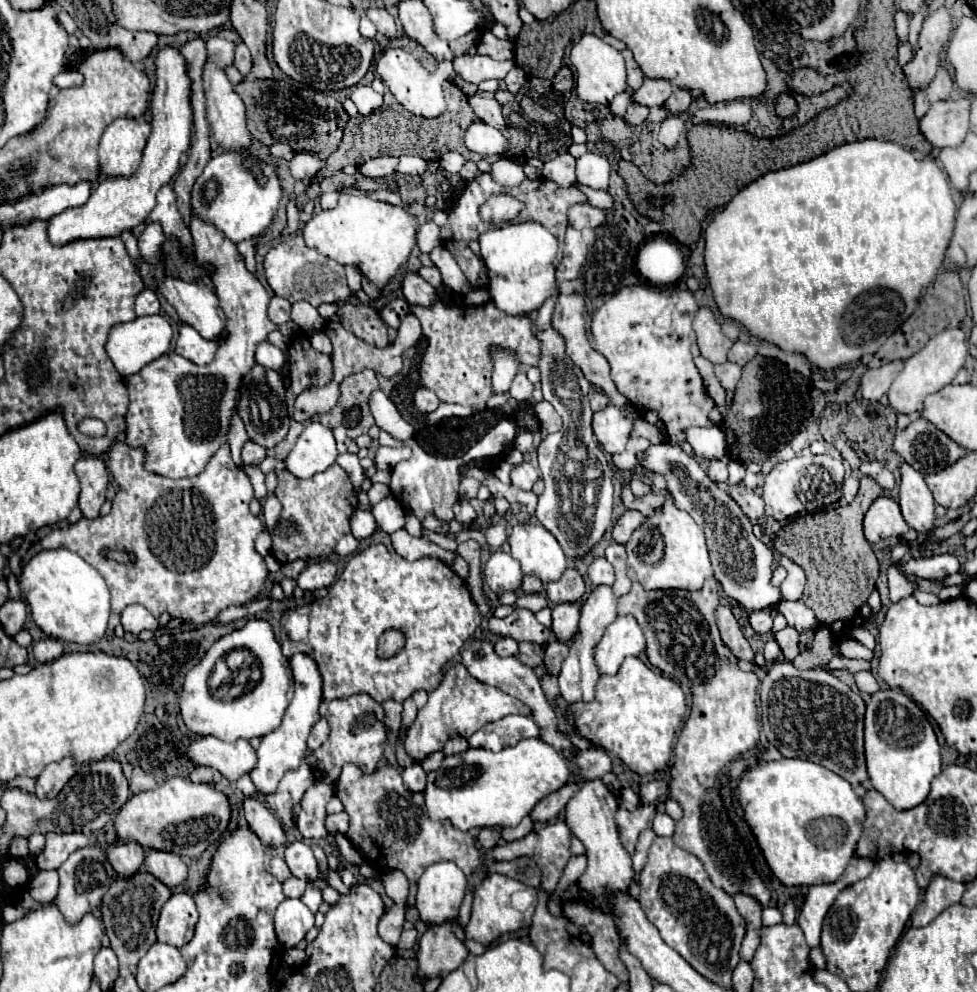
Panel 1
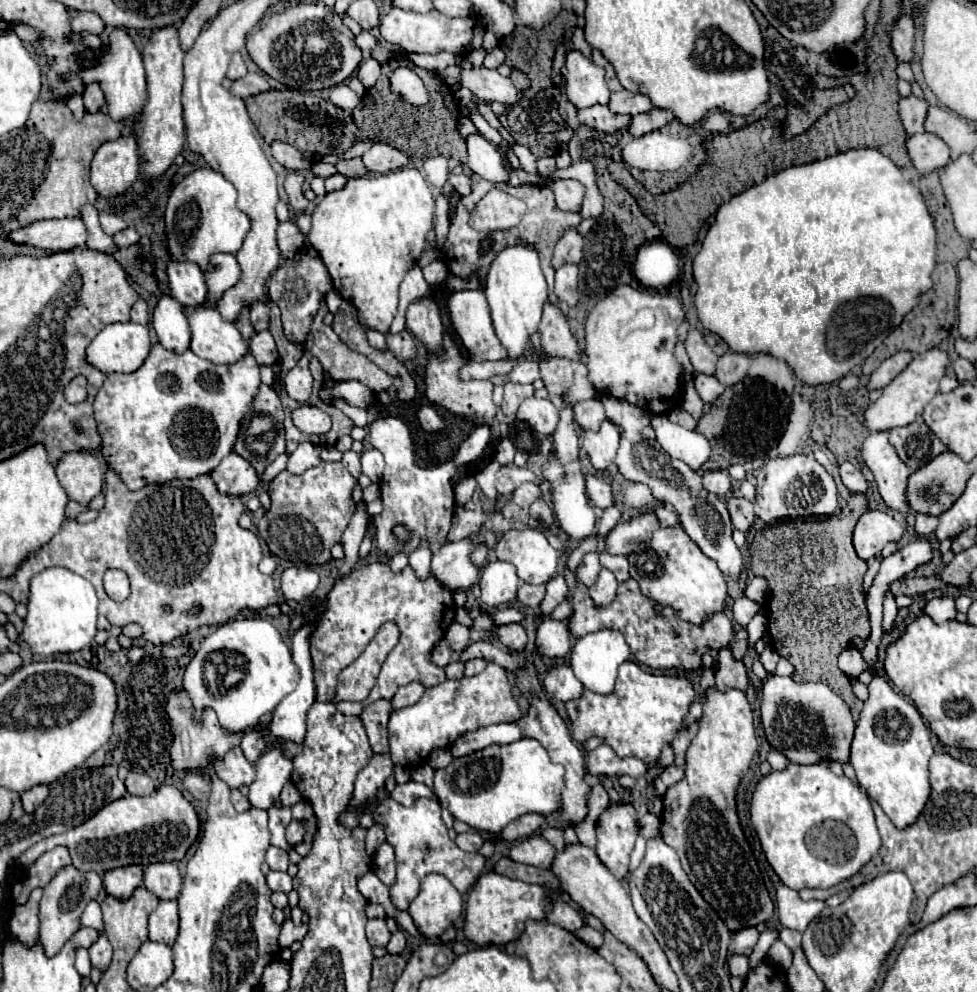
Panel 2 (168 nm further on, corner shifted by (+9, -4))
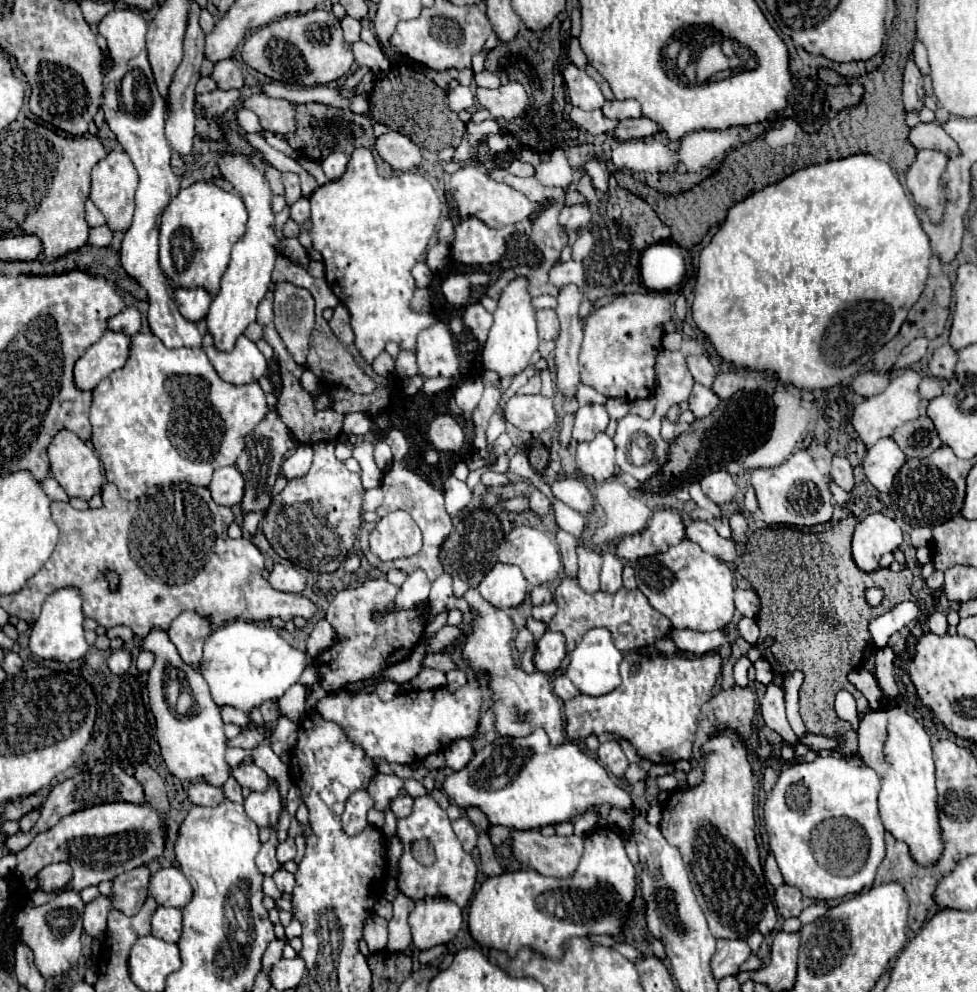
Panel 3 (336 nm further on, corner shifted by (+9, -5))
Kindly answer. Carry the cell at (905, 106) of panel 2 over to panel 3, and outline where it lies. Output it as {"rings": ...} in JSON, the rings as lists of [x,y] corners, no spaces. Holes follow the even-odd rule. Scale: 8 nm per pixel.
{"rings":[[[919,123],[911,129],[909,141],[915,145],[915,149],[937,149],[947,157],[955,157],[957,153],[961,153],[957,149],[957,143],[937,123]]]}

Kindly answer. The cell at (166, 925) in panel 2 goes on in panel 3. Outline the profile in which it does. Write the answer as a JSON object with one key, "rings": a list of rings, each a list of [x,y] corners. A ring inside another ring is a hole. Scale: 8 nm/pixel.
{"rings":[[[157,907],[155,915],[153,915],[153,935],[169,941],[169,943],[177,943],[181,937],[181,909],[173,909],[173,907]]]}

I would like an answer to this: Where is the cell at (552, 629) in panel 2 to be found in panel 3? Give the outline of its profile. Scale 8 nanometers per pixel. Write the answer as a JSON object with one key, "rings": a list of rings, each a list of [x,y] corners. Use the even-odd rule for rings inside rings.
{"rings":[[[547,631],[539,641],[537,641],[537,651],[533,657],[533,663],[537,671],[541,673],[555,673],[565,659],[565,637],[561,633]]]}

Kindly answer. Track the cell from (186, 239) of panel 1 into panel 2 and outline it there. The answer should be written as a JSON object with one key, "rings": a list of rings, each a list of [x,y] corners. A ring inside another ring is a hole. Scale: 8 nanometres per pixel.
{"rings":[[[169,258],[167,274],[171,284],[171,294],[177,302],[185,304],[187,308],[197,308],[203,304],[207,296],[207,286],[203,280],[203,272],[197,264],[189,260],[179,262],[175,258]]]}

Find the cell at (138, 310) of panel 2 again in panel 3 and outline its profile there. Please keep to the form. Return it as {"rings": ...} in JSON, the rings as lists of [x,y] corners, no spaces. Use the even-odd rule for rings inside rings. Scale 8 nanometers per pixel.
{"rings":[[[125,307],[121,313],[113,315],[107,325],[109,331],[125,333],[125,335],[135,335],[141,329],[141,315],[135,307]]]}

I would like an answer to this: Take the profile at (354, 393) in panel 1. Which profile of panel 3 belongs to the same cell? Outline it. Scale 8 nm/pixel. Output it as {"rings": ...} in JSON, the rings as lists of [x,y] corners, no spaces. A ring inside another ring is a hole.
{"rings":[[[271,291],[263,297],[261,305],[257,307],[257,323],[263,327],[263,339],[273,347],[273,353],[275,353],[275,357],[277,357],[277,361],[279,361],[279,371],[281,371],[283,387],[281,387],[279,401],[277,401],[277,413],[279,413],[279,417],[281,417],[281,421],[289,427],[289,431],[293,433],[293,437],[295,437],[299,443],[303,443],[303,445],[311,443],[311,441],[309,441],[309,433],[313,433],[313,429],[317,429],[317,427],[321,427],[321,431],[325,431],[325,439],[327,439],[327,441],[335,441],[337,435],[341,433],[341,427],[343,427],[343,415],[339,415],[339,413],[335,413],[335,411],[331,411],[331,409],[325,409],[325,411],[315,409],[313,397],[299,385],[299,377],[301,377],[301,373],[305,371],[305,367],[301,367],[301,365],[297,365],[297,363],[293,361],[293,357],[289,355],[287,347],[283,345],[281,337],[279,337],[277,331],[275,331],[275,325],[273,325],[273,293],[271,293]]]}

